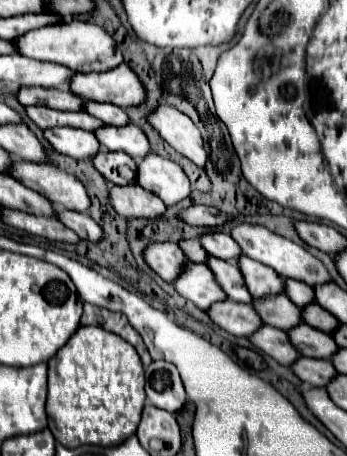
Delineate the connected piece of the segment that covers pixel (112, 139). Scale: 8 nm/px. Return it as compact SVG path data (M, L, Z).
M132 123L122 125L122 127L112 127L112 125L102 125L100 129L94 131L98 143L108 149L108 151L124 151L128 153L134 161L150 153L148 139L144 131Z

